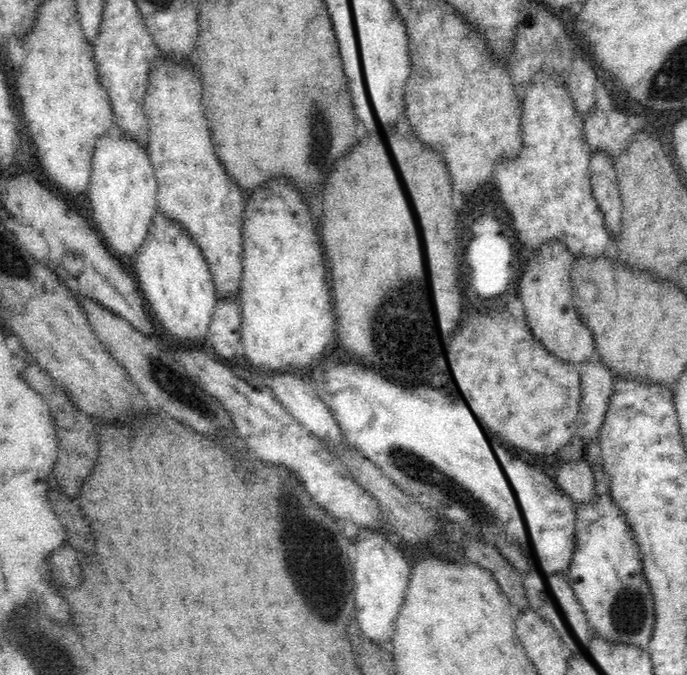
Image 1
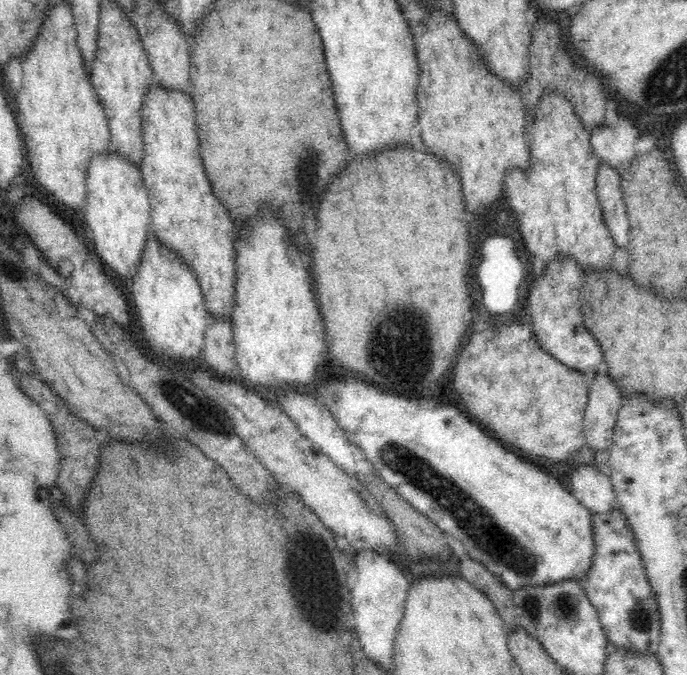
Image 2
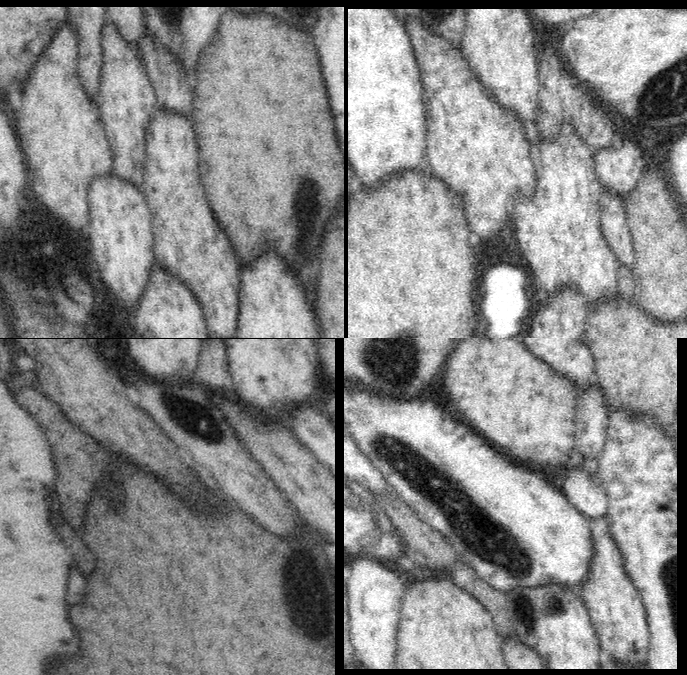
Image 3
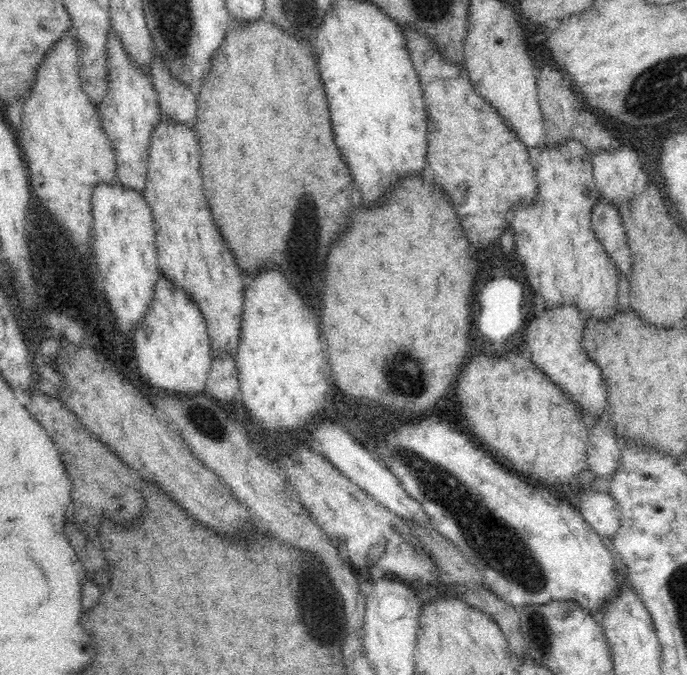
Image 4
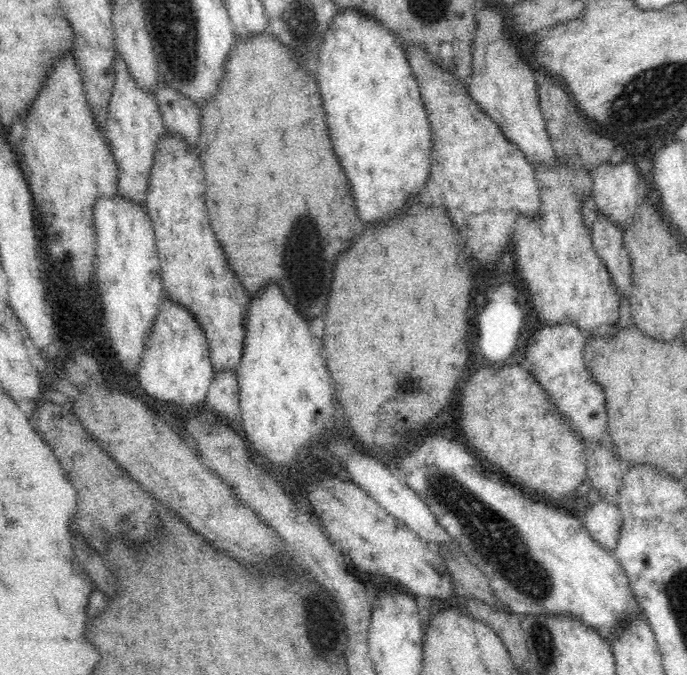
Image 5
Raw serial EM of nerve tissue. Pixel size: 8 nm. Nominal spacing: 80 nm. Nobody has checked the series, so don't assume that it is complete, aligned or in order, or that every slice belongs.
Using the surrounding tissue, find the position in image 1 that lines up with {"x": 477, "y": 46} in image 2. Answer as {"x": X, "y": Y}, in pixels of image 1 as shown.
{"x": 472, "y": 48}

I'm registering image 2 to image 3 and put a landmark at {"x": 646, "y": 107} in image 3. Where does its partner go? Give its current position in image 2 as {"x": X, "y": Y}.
{"x": 642, "y": 99}

